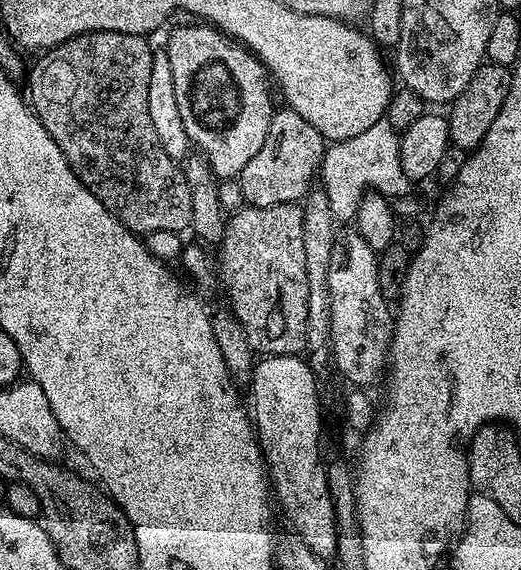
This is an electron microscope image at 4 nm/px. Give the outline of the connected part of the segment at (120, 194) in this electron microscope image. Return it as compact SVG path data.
M89 31L85 35L77 35L58 47L52 48L48 53L42 54L37 64L30 66L27 71L27 80L29 79L29 91L27 90L27 99L31 104L37 120L51 133L55 145L67 157L71 169L103 201L103 205L109 210L121 224L134 233L148 233L167 229L168 231L184 232L193 221L193 206L191 205L191 189L185 180L184 170L179 166L178 160L167 157L163 153L163 145L159 145L159 137L155 133L155 125L151 125L151 112L147 110L147 84L151 82L151 61L153 60L154 48L149 47L150 40L144 35L132 35L131 33L115 33L114 31Z

